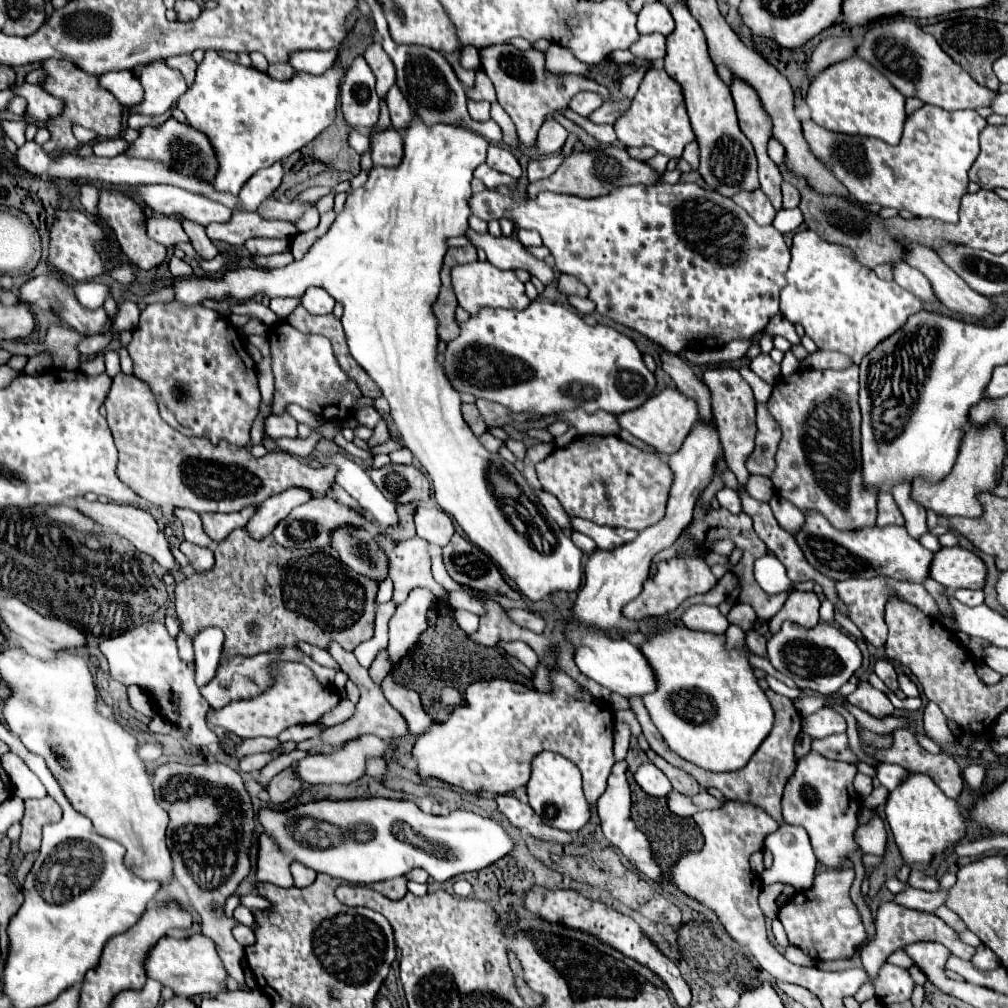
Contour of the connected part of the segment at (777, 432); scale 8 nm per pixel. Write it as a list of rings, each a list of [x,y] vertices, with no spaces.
[[[765,404],[757,406],[757,440],[747,460],[749,474],[769,476],[775,470],[775,452],[781,442],[781,428]]]

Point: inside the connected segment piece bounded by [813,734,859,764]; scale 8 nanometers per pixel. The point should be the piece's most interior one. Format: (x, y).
(837, 747)

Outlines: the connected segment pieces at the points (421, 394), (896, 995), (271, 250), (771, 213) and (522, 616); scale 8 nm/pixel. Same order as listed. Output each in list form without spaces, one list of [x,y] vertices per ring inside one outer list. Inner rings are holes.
[[[413,122],[407,132],[405,132],[405,156],[403,156],[403,162],[397,166],[397,168],[383,168],[383,166],[373,166],[371,172],[369,172],[369,178],[367,182],[353,190],[345,202],[345,208],[337,214],[335,222],[329,226],[327,234],[321,236],[311,248],[309,252],[305,254],[303,260],[295,260],[291,262],[289,266],[285,268],[277,268],[277,270],[263,270],[263,268],[239,268],[239,270],[227,270],[223,272],[221,276],[217,278],[209,278],[209,276],[189,276],[189,278],[177,278],[173,280],[171,288],[175,292],[175,298],[173,302],[181,304],[181,306],[197,306],[205,300],[235,300],[235,302],[245,302],[245,300],[251,300],[255,296],[267,296],[267,298],[277,298],[277,296],[295,296],[295,298],[301,298],[305,294],[305,290],[309,286],[321,286],[323,290],[327,290],[337,302],[343,304],[343,328],[345,328],[345,336],[347,336],[347,344],[349,344],[349,352],[351,356],[355,358],[355,362],[369,374],[369,378],[381,388],[383,392],[383,398],[389,402],[391,406],[391,418],[401,434],[401,440],[403,444],[415,454],[415,458],[421,462],[421,466],[427,470],[431,482],[433,482],[433,490],[435,490],[435,500],[437,504],[451,516],[457,520],[457,524],[465,530],[467,538],[471,544],[475,544],[477,548],[481,548],[485,554],[489,554],[493,558],[493,562],[505,572],[505,576],[509,580],[515,582],[515,588],[525,594],[525,598],[529,600],[541,600],[553,592],[559,592],[559,590],[565,590],[565,592],[577,592],[579,586],[581,586],[581,550],[571,542],[571,538],[567,538],[561,530],[561,526],[547,514],[545,506],[541,504],[537,492],[529,486],[529,482],[525,480],[525,476],[507,460],[503,460],[499,454],[491,454],[489,450],[485,450],[481,446],[481,442],[477,440],[477,436],[471,432],[471,428],[467,426],[467,422],[463,420],[461,416],[461,400],[459,400],[459,394],[457,390],[451,386],[451,382],[447,380],[447,374],[443,370],[443,366],[437,362],[437,344],[439,344],[439,336],[437,336],[437,316],[433,312],[433,304],[435,304],[435,298],[439,294],[439,288],[441,288],[441,278],[439,278],[439,272],[441,272],[441,266],[443,266],[443,258],[449,250],[447,246],[447,238],[453,238],[453,236],[463,236],[467,230],[469,230],[469,216],[471,216],[471,208],[469,208],[469,198],[471,198],[471,178],[473,178],[473,170],[485,162],[487,158],[487,148],[489,148],[489,142],[483,140],[483,136],[479,134],[473,134],[473,132],[467,132],[467,130],[459,130],[455,126],[433,126],[433,128],[427,128],[425,124],[421,122]]]
[[[885,964],[879,978],[875,980],[875,996],[885,1004],[905,1002],[912,997],[915,986],[917,984],[907,968]]]
[[[251,238],[245,242],[245,248],[253,256],[271,256],[277,252],[289,250],[289,240],[275,240],[275,238]]]
[[[753,190],[753,192],[737,194],[733,198],[733,202],[739,204],[739,206],[743,206],[755,218],[755,222],[761,224],[761,226],[771,224],[773,218],[775,218],[775,214],[777,214],[777,210],[773,208],[771,200],[763,194],[763,190]]]
[[[507,610],[507,614],[513,618],[513,622],[517,622],[523,628],[533,630],[535,634],[541,634],[545,630],[545,620],[539,618],[537,614],[533,614],[533,612],[527,612],[527,610]]]

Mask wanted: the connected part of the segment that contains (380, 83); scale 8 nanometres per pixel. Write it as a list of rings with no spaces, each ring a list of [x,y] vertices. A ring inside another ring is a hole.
[[[373,42],[365,50],[365,60],[371,66],[371,70],[375,72],[377,94],[381,98],[385,98],[387,90],[395,84],[395,66],[393,66],[391,58],[387,56],[387,52],[383,50],[383,46],[379,42]]]

